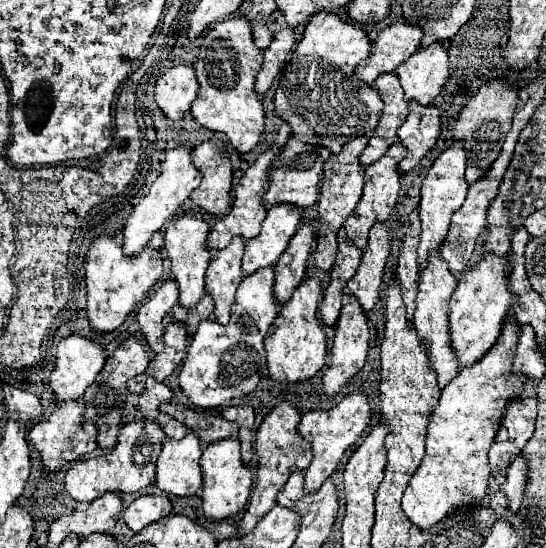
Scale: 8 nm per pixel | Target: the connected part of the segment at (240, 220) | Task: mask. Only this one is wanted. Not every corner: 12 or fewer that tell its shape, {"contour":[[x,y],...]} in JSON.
{"contour":[[280,147],[262,153],[234,187],[230,213],[212,227],[206,249],[260,233],[262,193]]}

